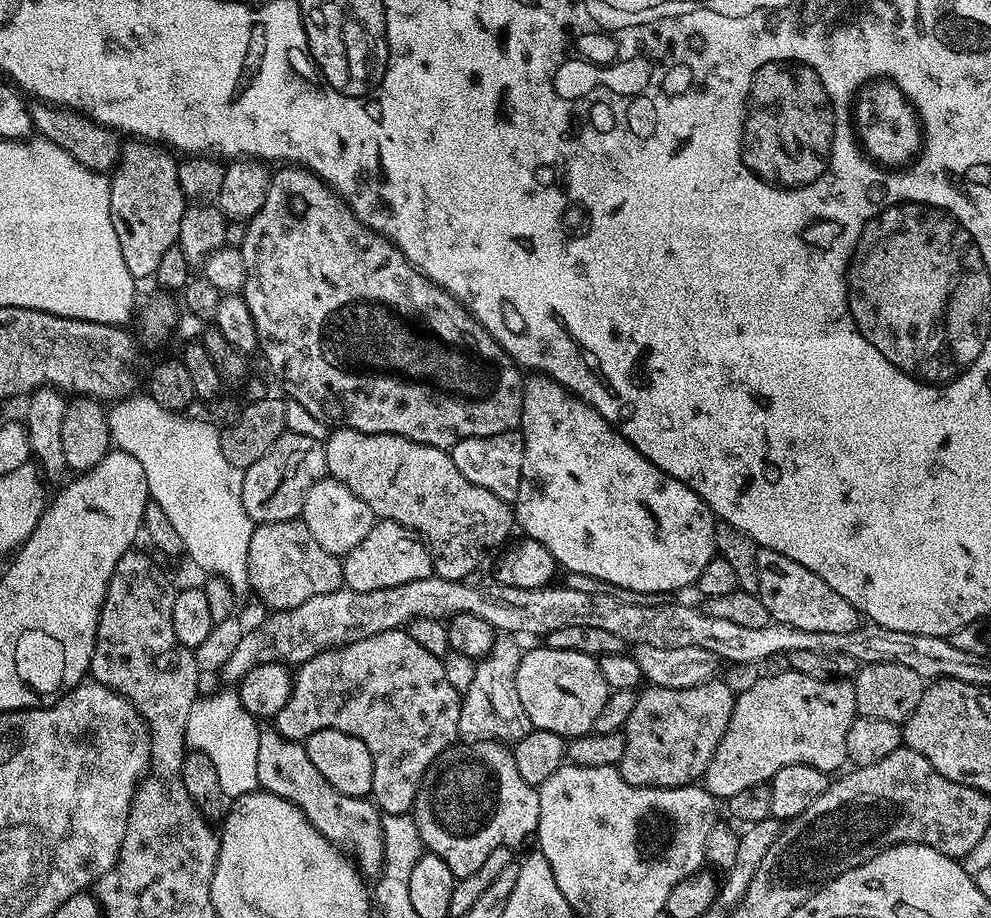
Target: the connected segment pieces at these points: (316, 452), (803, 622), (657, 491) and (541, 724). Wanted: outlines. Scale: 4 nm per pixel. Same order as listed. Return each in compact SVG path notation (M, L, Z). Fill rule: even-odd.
M285 431L254 466L243 469L242 506L246 506L246 514L250 514L256 524L297 519L304 511L304 499L310 486L325 479L327 470L323 440Z
M757 547L756 573L758 590L755 594L775 623L794 626L798 630L814 630L818 634L846 634L862 623L860 613L842 598L842 594L838 594L838 590L826 586L818 574L794 562L794 558L786 558L786 554Z
M532 374L523 381L524 397L522 398L522 418L520 419L519 433L524 437L524 457L522 458L522 482L520 483L520 495L514 502L514 520L525 537L536 539L538 543L546 548L553 555L557 565L565 573L577 572L583 576L589 576L595 580L606 583L613 583L614 586L626 587L628 590L655 592L676 592L679 588L691 589L695 585L696 579L706 570L706 562L710 562L712 557L717 555L716 551L716 525L718 523L716 515L702 502L690 486L678 482L678 478L670 478L650 458L638 454L634 446L629 442L614 425L602 418L598 410L594 410L584 400L580 400L563 388L558 382L543 374Z
M547 646L532 648L529 652L527 649L521 655L514 686L533 728L550 730L550 734L565 738L587 736L592 732L594 718L602 714L610 691L606 678L602 678L597 657Z

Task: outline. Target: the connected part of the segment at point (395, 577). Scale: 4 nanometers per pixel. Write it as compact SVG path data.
M377 519L370 534L354 546L354 550L342 557L344 566L343 587L359 592L386 590L390 586L402 586L406 582L418 582L418 578L433 575L428 546L416 533L393 520Z

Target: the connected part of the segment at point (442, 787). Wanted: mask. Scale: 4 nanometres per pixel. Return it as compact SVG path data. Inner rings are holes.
M473 740L460 742L447 748L426 770L424 781L410 813L417 824L423 847L433 852L457 876L474 874L489 854L499 848L515 849L524 839L531 837L538 826L538 802L540 793L533 785L527 784L518 774L511 751L501 741Z

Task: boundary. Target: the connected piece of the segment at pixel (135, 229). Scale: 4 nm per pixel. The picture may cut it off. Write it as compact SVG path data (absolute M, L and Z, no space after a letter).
M136 138L129 139L127 143L121 147L119 163L110 176L110 218L114 222L114 234L118 234L118 246L126 262L126 270L130 270L137 282L144 282L147 276L148 279L155 277L158 262L165 256L166 250L177 247L186 197L178 182L177 157L167 147L156 142L141 142Z

